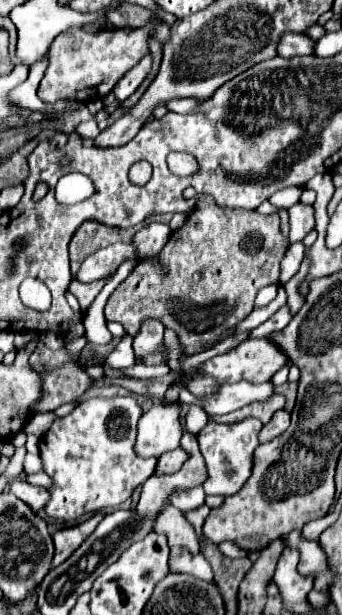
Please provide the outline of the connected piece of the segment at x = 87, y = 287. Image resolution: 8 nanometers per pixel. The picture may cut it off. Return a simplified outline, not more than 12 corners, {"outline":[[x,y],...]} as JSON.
{"outline":[[71,280],[69,292],[79,300],[81,310],[87,310],[107,280],[83,284]]}

